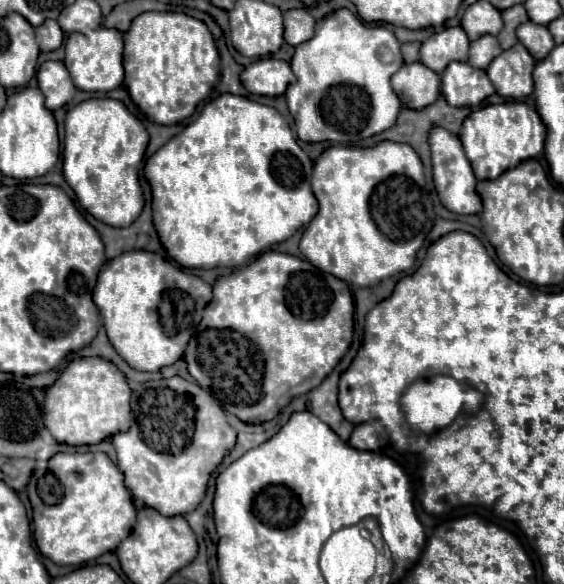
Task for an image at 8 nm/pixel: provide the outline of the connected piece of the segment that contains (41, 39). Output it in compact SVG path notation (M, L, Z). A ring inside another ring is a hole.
M47 20L45 24L41 24L39 28L35 28L37 32L37 42L39 48L43 52L51 52L57 50L63 44L63 30L59 28L59 24L55 20Z

